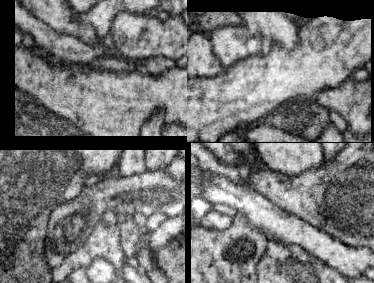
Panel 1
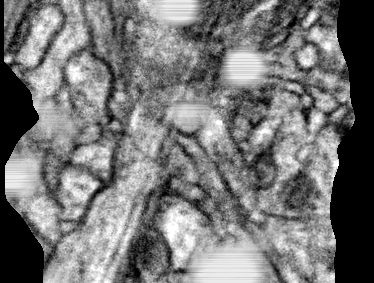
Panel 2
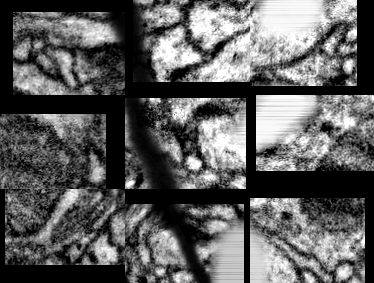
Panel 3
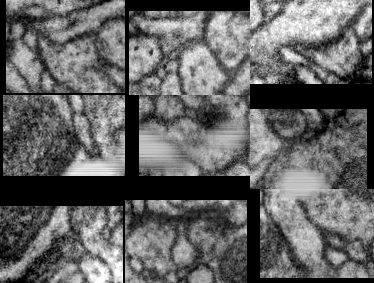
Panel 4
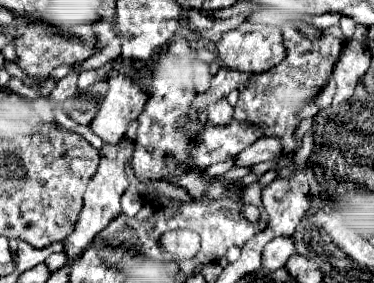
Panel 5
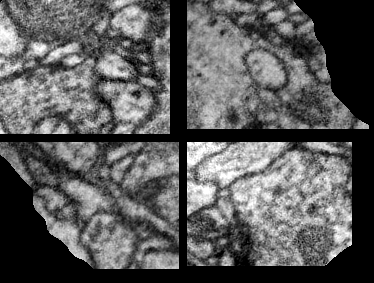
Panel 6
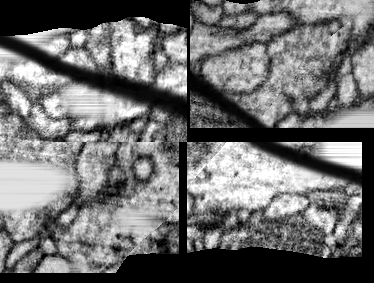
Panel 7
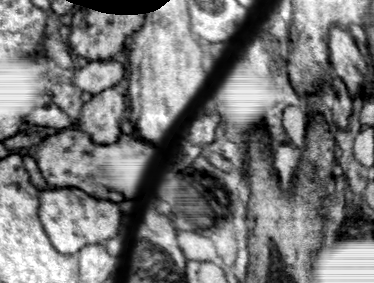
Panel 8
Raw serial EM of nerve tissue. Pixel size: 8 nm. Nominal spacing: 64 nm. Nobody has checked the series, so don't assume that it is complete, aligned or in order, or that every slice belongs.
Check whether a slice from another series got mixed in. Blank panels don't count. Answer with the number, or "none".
8

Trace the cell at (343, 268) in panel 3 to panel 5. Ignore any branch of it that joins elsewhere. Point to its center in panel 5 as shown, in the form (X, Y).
(1, 249)

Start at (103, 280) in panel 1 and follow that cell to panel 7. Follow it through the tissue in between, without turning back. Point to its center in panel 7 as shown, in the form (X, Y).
(286, 206)

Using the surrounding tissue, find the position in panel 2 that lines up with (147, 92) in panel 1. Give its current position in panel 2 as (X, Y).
(143, 89)

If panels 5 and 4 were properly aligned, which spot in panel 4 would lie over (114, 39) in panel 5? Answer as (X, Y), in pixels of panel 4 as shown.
(257, 28)

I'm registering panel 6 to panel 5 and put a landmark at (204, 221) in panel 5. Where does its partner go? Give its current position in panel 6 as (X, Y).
(229, 62)

